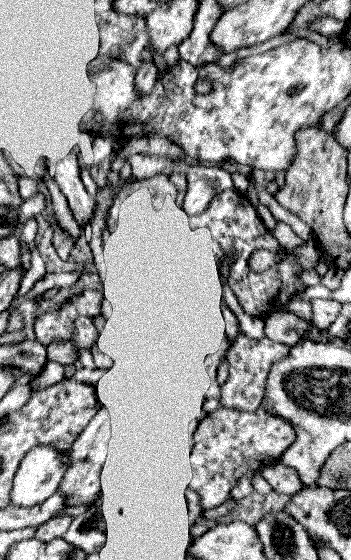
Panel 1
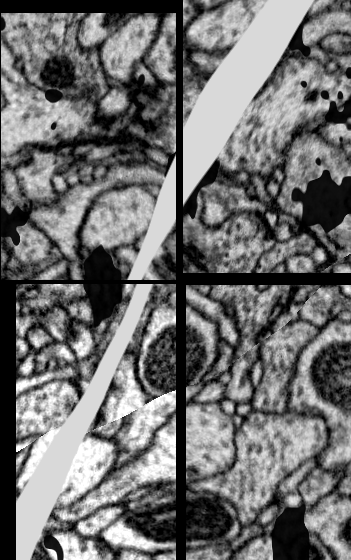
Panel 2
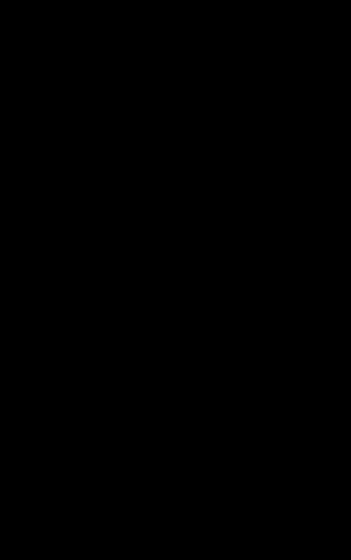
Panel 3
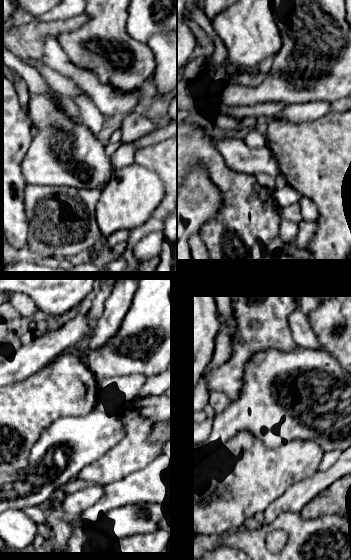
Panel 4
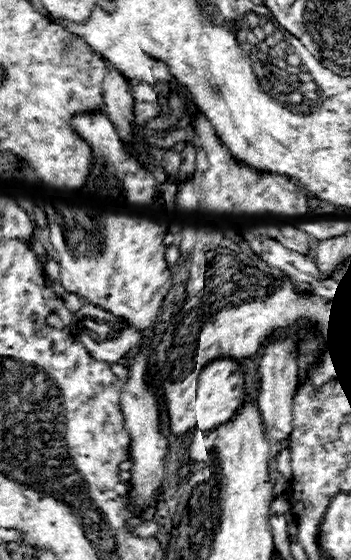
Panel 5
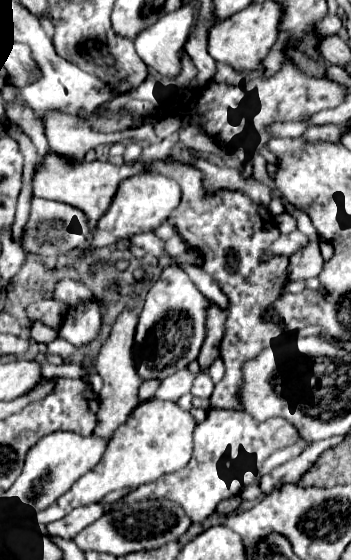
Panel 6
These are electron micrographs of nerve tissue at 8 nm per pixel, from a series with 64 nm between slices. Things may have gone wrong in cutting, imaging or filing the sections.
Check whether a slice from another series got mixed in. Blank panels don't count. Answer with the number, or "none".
5

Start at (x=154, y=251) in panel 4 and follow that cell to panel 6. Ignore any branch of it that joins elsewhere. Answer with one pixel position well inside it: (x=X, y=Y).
(x=177, y=246)

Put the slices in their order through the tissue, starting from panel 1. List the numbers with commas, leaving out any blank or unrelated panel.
1, 2, 6, 4

